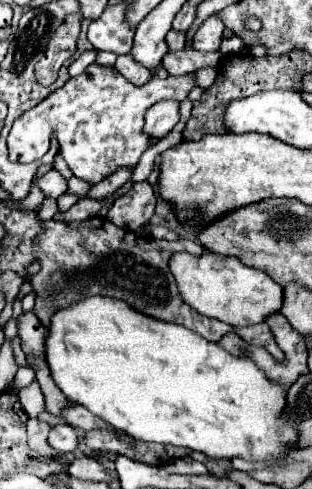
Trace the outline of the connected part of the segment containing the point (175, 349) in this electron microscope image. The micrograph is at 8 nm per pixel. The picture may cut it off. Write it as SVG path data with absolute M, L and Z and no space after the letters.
M88 296L88 298L80 300L78 304L70 304L68 308L58 310L50 318L48 336L46 336L44 344L46 344L46 362L48 362L48 368L50 368L50 374L52 374L54 382L58 384L58 388L64 392L64 396L68 400L76 402L76 404L82 404L94 416L106 420L116 430L122 430L128 436L134 436L138 440L184 446L184 448L190 448L190 450L204 452L210 458L218 458L218 460L226 460L226 458L230 460L234 456L240 456L244 460L254 460L254 462L258 462L258 460L264 460L264 462L278 460L286 450L292 448L290 444L296 440L296 430L292 426L288 426L280 416L282 408L286 404L286 390L280 384L266 380L266 376L262 376L260 368L250 358L234 358L230 352L226 352L224 348L220 348L214 342L208 342L206 338L198 336L196 332L192 332L184 326L178 326L174 322L152 320L152 316L138 312L136 308L132 308L130 304L126 304L122 300L114 300L114 298L108 298L108 296Z

